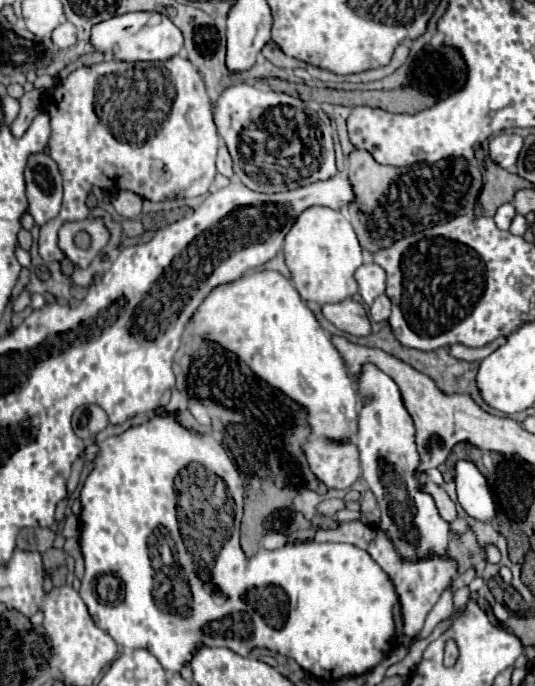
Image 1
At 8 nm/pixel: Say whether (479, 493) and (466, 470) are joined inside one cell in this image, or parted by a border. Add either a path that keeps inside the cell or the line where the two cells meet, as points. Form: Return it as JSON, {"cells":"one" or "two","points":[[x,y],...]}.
{"cells":"one","points":[[473,482]]}

